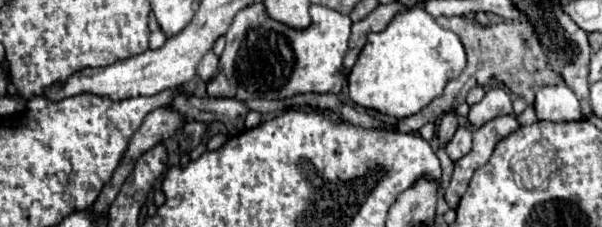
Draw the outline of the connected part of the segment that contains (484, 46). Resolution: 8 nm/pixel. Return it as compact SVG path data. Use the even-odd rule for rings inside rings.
M438 17L436 21L444 29L450 29L460 37L460 41L466 49L466 55L468 55L468 65L462 71L462 75L452 79L446 85L444 93L440 97L436 97L428 107L424 107L418 115L400 119L392 127L392 131L396 131L396 133L416 133L424 123L440 119L446 111L456 109L456 105L466 99L468 91L478 85L484 89L490 89L490 87L496 87L498 83L502 83L506 89L510 89L518 97L522 97L532 107L534 99L536 99L536 91L540 87L562 83L562 77L550 69L542 43L538 39L538 33L530 25L530 21L502 21L502 23L486 25L486 27L480 23L468 25L468 19L464 19L464 17Z

